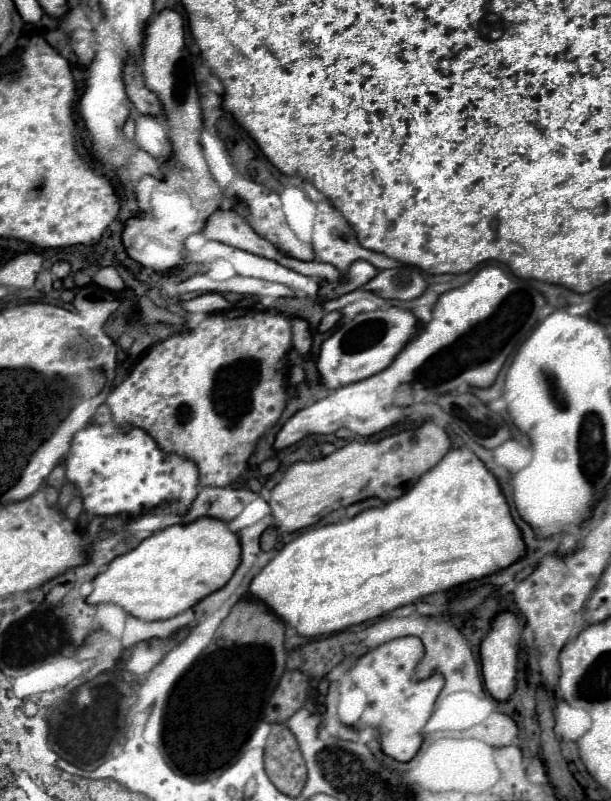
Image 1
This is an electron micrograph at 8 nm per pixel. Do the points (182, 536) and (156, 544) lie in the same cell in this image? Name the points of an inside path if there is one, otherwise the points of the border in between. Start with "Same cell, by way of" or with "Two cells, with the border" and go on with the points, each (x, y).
Same cell, by way of (169, 536)

